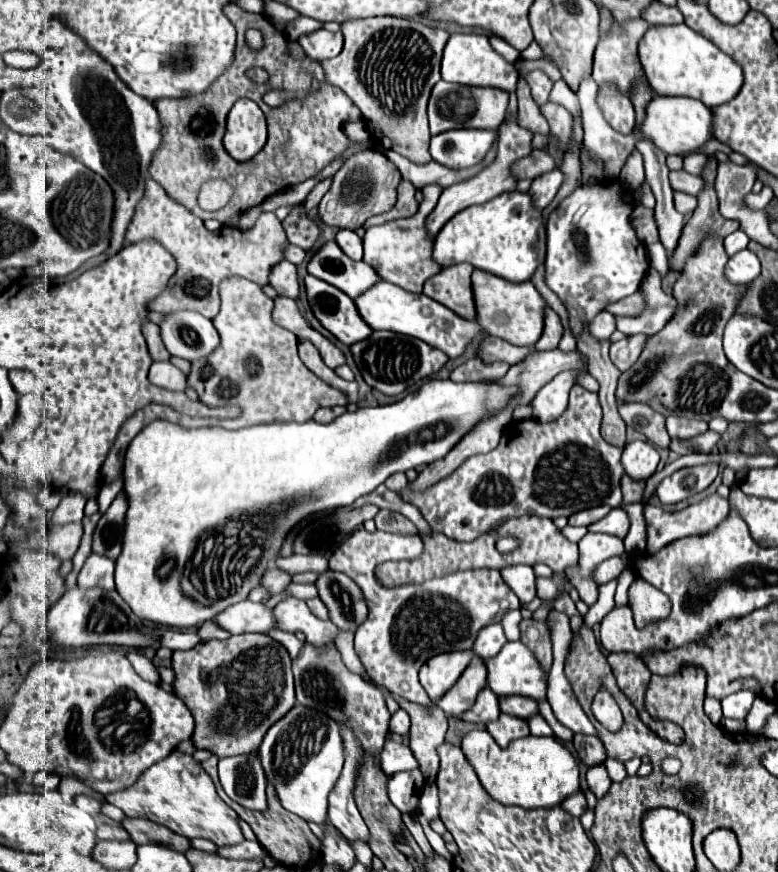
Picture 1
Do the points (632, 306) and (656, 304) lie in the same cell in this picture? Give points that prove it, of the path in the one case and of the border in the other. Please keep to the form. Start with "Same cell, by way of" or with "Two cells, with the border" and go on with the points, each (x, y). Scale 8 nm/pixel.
Two cells, with the border (616, 317), (637, 317), (640, 316), (643, 312), (645, 312), (646, 300), (642, 288), (640, 287)

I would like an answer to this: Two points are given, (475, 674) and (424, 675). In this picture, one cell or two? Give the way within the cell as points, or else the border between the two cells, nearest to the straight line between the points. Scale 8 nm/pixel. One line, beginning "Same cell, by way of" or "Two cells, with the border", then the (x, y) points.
Two cells, with the border (436, 703), (453, 688), (457, 680), (460, 680), (461, 674), (468, 668), (474, 655)

